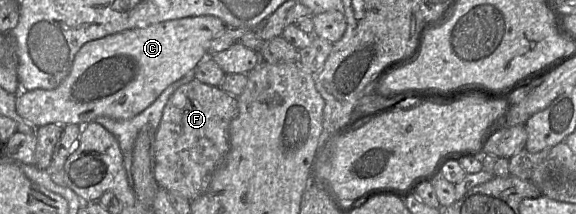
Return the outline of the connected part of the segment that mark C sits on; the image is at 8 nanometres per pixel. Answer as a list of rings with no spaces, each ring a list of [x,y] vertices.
[[[216,16],[167,20],[110,34],[85,43],[77,52],[69,75],[51,90],[21,91],[16,111],[31,126],[85,125],[99,117],[130,119],[149,107],[172,83],[208,56],[212,40],[226,29]]]

